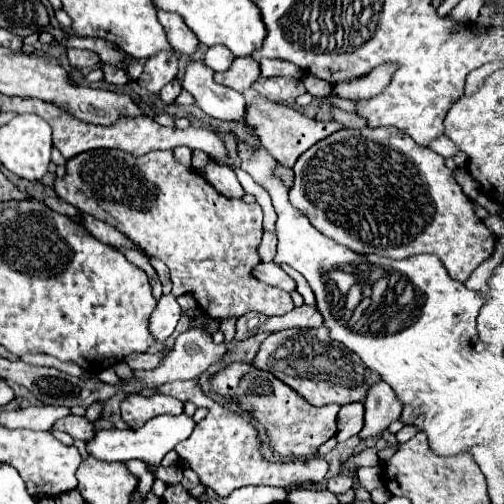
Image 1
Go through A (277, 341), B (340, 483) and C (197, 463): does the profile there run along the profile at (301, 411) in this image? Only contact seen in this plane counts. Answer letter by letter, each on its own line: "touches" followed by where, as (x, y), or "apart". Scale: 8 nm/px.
A: touches (294, 389)
B: apart
C: touches (296, 458)

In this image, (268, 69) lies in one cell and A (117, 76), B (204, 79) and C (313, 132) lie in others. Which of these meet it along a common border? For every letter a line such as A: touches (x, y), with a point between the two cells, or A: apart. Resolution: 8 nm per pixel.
A: apart
B: apart
C: apart

